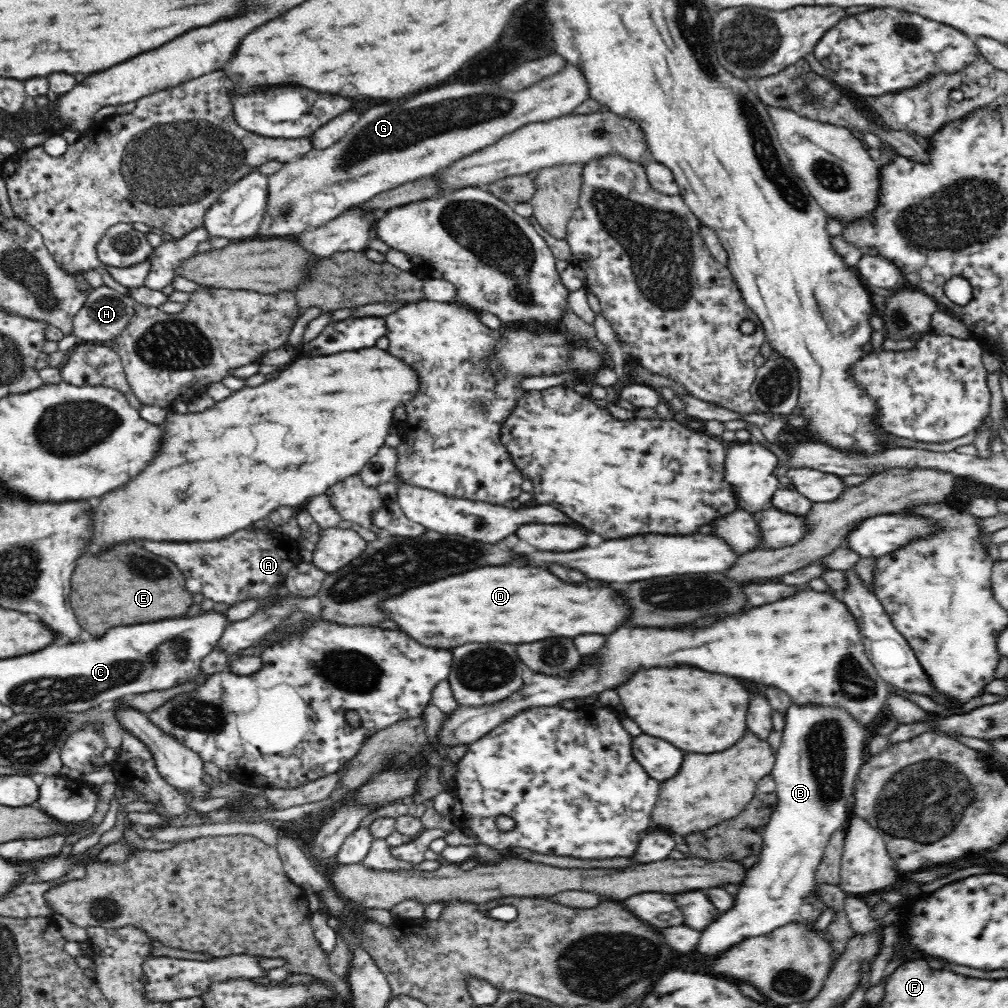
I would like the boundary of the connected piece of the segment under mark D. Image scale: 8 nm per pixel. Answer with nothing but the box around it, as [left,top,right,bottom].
[380,566,624,650]

